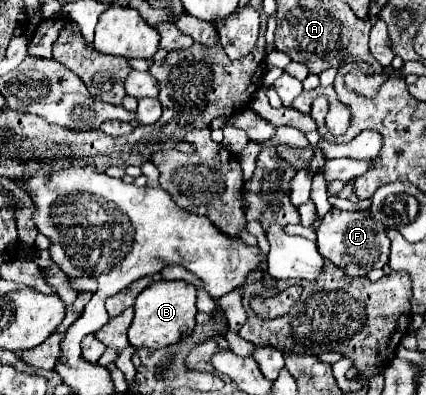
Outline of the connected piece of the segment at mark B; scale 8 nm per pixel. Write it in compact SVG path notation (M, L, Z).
M156 280L144 292L138 294L134 302L134 320L128 330L128 340L132 348L166 348L192 336L196 326L196 288L182 280Z

